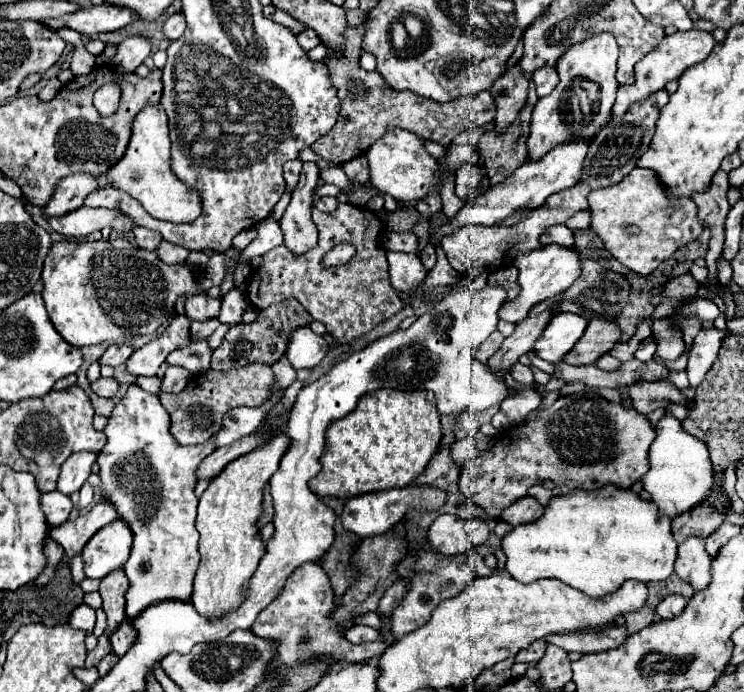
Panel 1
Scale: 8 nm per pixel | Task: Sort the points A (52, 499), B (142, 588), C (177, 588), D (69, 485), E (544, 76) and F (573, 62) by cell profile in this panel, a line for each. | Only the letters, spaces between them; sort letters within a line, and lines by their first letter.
A
B C
D
E
F

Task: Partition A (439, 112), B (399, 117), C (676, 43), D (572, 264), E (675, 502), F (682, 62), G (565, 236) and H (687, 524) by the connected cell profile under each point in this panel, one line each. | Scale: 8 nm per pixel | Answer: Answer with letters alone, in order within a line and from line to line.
A B
C F
D
E
G
H

